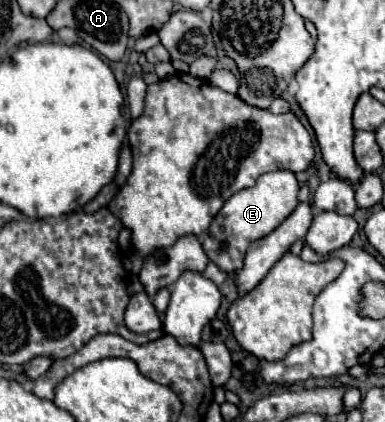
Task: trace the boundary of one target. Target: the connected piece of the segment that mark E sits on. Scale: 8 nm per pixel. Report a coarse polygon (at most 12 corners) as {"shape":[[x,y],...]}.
{"shape":[[292,172],[260,176],[200,236],[226,274],[298,206]]}

